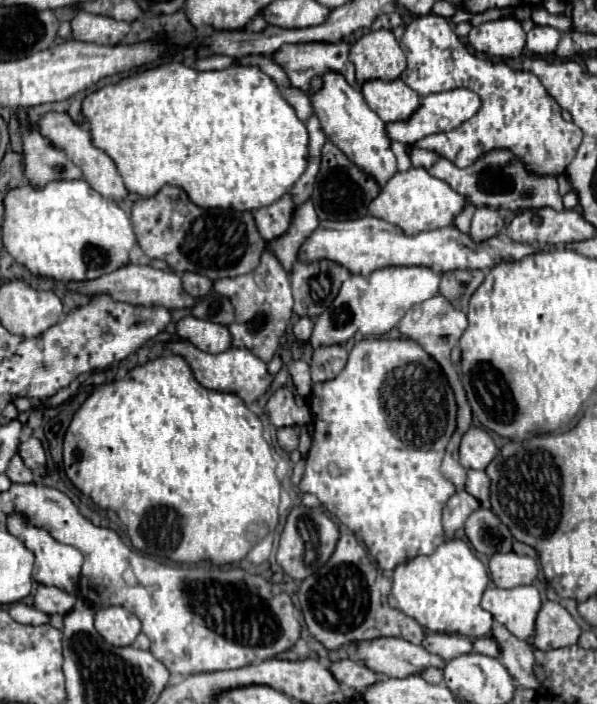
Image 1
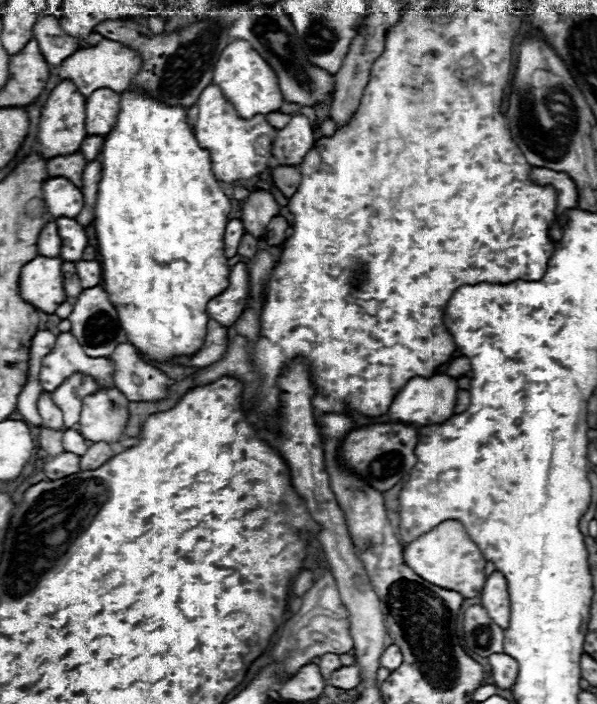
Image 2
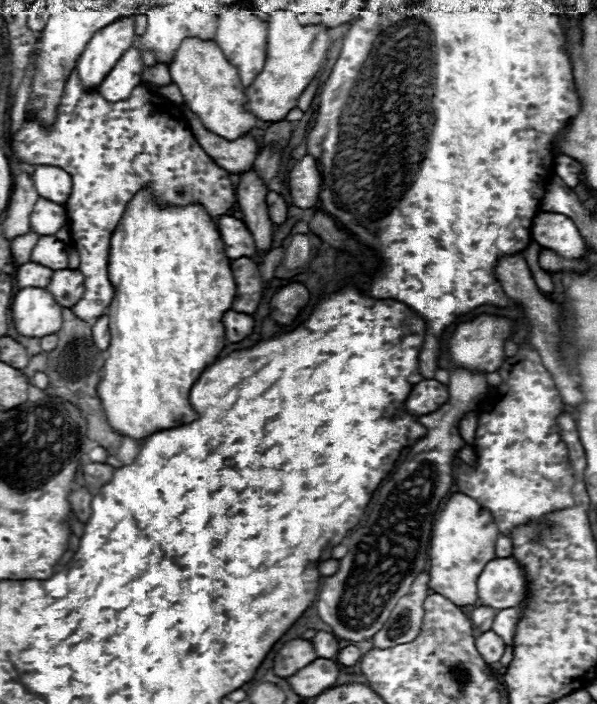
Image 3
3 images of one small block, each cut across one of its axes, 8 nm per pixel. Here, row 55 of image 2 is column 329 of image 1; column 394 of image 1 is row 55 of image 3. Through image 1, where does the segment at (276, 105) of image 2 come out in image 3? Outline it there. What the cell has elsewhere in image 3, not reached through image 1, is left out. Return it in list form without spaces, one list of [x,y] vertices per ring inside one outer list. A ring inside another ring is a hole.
[[[224,8],[218,16],[218,26],[216,26],[216,44],[222,48],[224,56],[234,64],[240,72],[240,80],[244,86],[250,86],[258,72],[264,68],[266,60],[266,40],[268,40],[268,24],[258,18],[256,14],[248,10],[234,10],[234,8]]]

